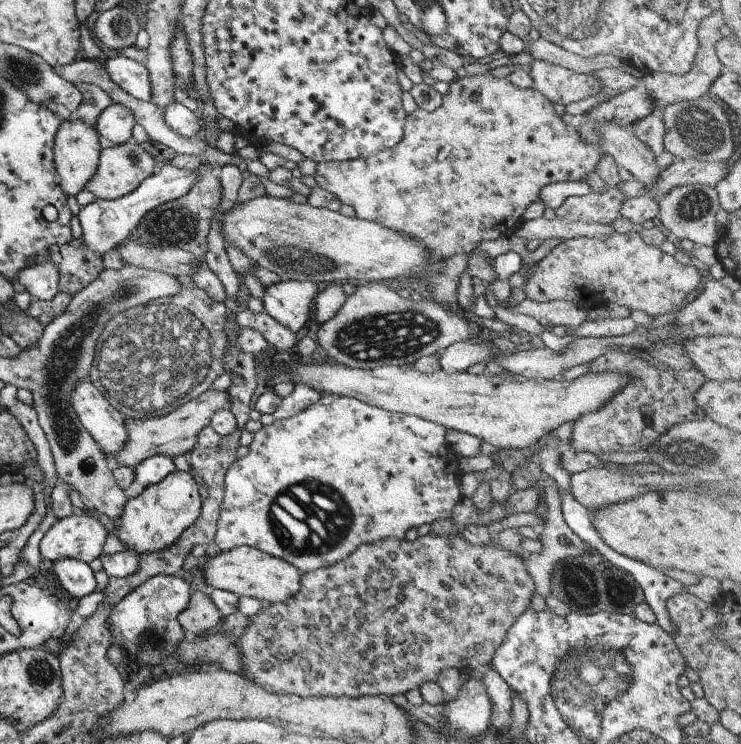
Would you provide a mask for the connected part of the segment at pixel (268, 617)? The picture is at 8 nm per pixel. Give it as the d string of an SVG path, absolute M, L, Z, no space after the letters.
M425 534L418 536L413 541L404 538L387 538L373 542L373 544L359 545L345 560L340 560L323 566L311 572L301 574L299 590L283 600L283 602L263 604L261 610L255 616L249 616L248 623L242 629L235 632L235 646L239 650L243 668L237 672L237 676L259 684L267 692L277 694L291 694L299 698L313 698L324 696L331 698L359 698L359 696L395 696L405 694L413 688L419 688L425 682L437 682L437 676L441 670L455 668L455 670L467 671L470 669L484 669L488 667L495 650L505 640L507 630L515 620L529 610L529 602L534 592L533 582L527 573L523 554L518 556L513 552L494 544L469 544L462 535Z

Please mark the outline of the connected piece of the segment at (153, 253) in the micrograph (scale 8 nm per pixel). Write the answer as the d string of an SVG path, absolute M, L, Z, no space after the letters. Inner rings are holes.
M129 240L123 246L117 248L123 264L155 270L173 276L193 276L193 272L199 266L199 260L184 250L179 248L155 248L149 244L137 244L134 240Z

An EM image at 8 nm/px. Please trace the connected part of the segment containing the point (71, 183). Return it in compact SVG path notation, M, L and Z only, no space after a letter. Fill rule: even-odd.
M74 115L63 119L55 132L52 152L53 164L57 176L57 184L63 190L65 196L75 196L83 189L85 183L91 178L91 175L97 168L99 160L99 141L95 125L85 124Z

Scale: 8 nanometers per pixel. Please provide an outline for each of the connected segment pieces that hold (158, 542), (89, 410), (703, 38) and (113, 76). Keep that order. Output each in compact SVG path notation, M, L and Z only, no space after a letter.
M190 471L170 472L163 480L145 488L137 497L127 499L112 533L125 546L125 550L134 551L137 555L159 552L171 546L179 534L199 516L201 501L197 488Z
M85 378L73 384L69 394L69 404L73 408L81 426L105 454L117 454L127 440L124 417L97 392L97 388Z
M719 8L717 10L712 10L708 16L701 19L696 29L698 49L689 72L683 75L670 75L669 73L659 72L643 73L640 78L640 84L645 89L645 94L651 96L651 100L653 100L654 113L659 114L662 108L665 108L668 104L693 100L703 95L708 96L709 87L720 73L724 71L722 64L714 53L714 46L721 38L719 28L723 23L724 20Z
M110 56L104 62L107 76L123 92L141 101L151 101L149 75L143 62L122 56Z

